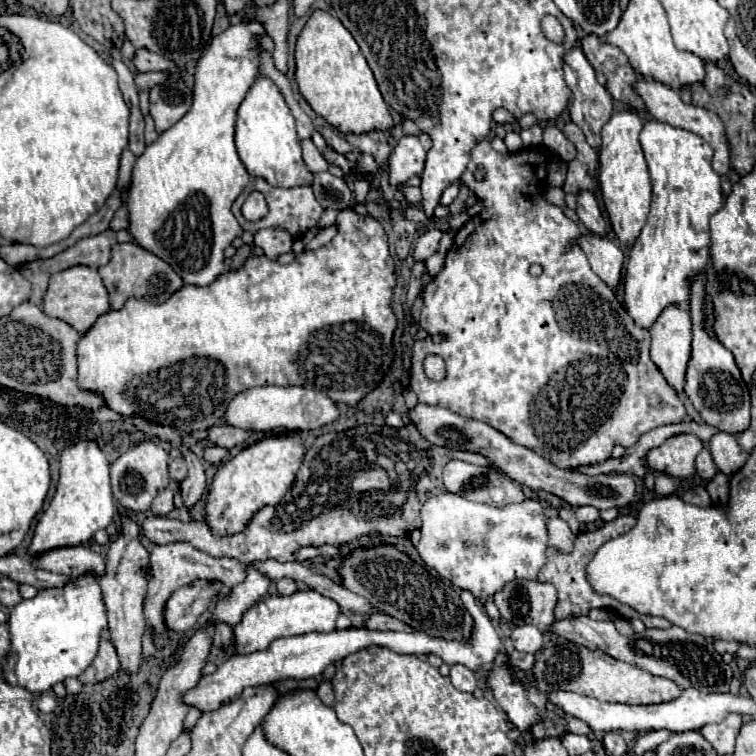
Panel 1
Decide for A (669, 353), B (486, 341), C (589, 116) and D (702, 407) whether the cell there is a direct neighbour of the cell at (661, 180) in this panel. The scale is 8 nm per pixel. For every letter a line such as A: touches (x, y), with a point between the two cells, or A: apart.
A: touches (663, 310)
B: touches (633, 319)
C: apart
D: touches (690, 284)

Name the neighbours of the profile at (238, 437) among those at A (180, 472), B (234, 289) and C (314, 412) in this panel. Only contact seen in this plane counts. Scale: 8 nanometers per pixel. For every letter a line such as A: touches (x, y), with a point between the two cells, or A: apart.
A: apart
B: touches (214, 425)
C: touches (236, 426)

